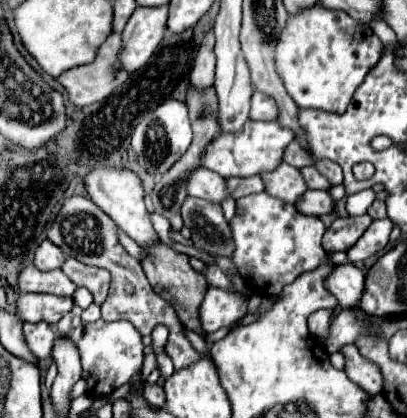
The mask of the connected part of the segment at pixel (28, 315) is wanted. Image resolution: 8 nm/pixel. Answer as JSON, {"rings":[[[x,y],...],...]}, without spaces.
{"rings":[[[19,294],[17,316],[23,322],[47,322],[57,324],[73,308],[73,298],[49,296],[49,294]]]}

